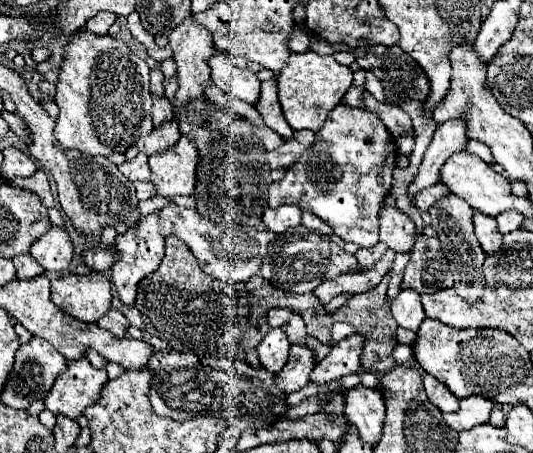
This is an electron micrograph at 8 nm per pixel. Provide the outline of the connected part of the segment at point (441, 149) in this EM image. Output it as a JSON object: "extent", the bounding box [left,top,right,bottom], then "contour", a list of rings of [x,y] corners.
{"extent":[408,119,468,197],"contour":[[[462,119],[438,125],[434,139],[422,159],[420,169],[418,169],[418,175],[408,189],[408,195],[414,197],[420,189],[426,189],[426,187],[432,187],[434,183],[438,183],[440,167],[446,163],[448,157],[452,157],[458,151],[464,151],[466,141],[468,141],[466,123],[462,123]]]}

